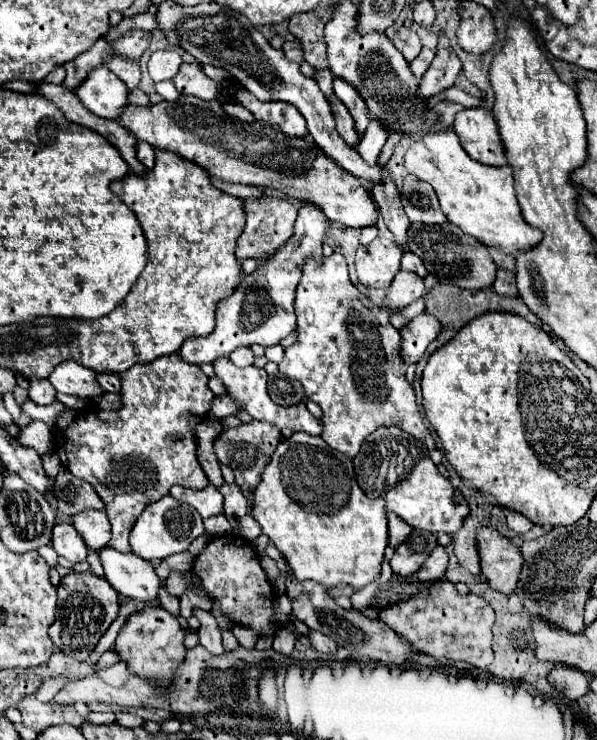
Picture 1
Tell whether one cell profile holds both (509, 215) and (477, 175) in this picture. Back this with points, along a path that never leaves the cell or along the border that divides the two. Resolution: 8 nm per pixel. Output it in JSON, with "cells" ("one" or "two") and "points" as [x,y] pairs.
{"cells":"one","points":[[502,213]]}

